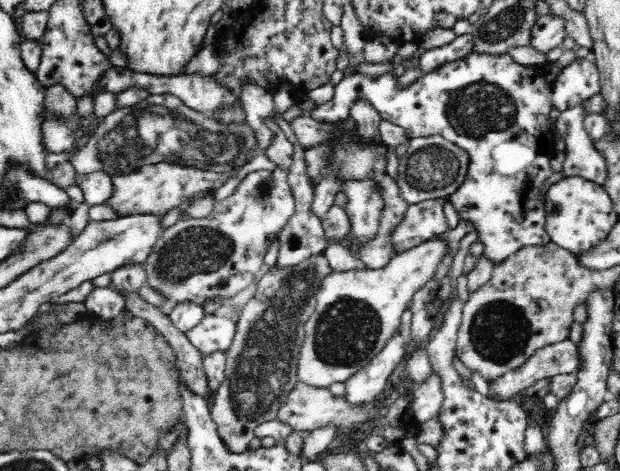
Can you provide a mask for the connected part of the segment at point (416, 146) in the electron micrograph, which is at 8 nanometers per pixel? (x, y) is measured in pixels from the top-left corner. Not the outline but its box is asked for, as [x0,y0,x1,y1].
[395,135,468,205]

